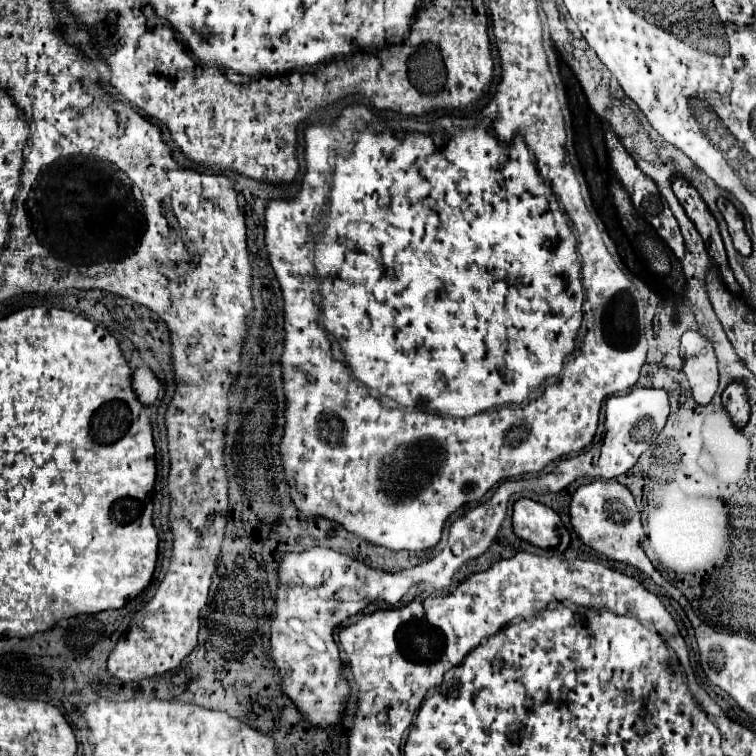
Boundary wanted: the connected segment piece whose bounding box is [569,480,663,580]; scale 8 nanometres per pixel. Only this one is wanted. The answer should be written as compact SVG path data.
M595 480L591 484L583 484L575 490L571 500L571 524L579 538L591 546L593 550L605 554L611 560L631 564L651 576L653 580L663 580L663 576L653 568L651 560L645 556L641 548L641 540L645 536L641 526L641 512L631 496L631 492L619 484L617 480Z

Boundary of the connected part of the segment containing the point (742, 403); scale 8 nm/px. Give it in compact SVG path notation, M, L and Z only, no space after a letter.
M735 382L735 384L729 384L723 394L723 406L727 408L729 416L731 416L731 422L737 426L737 428L745 428L747 420L749 420L749 402L745 398L745 388Z

